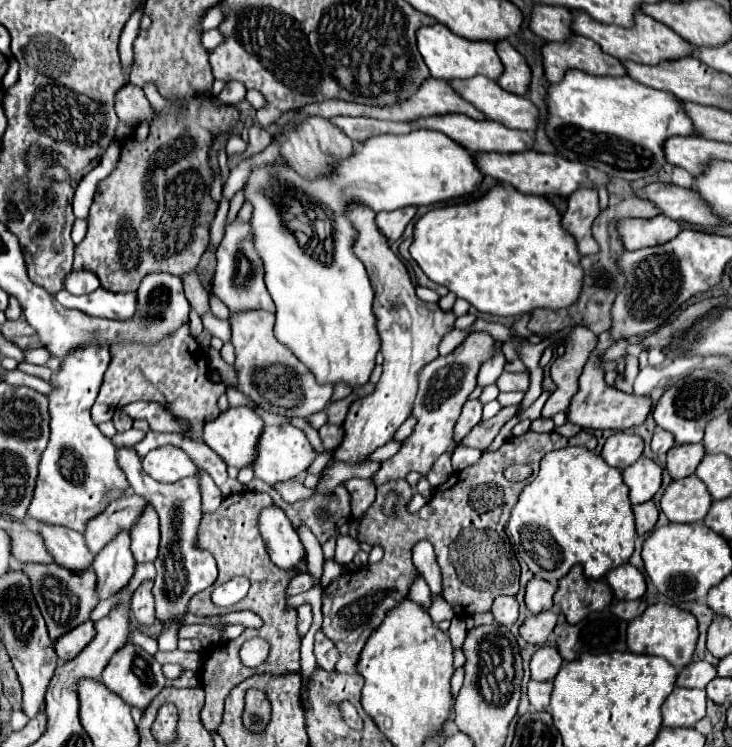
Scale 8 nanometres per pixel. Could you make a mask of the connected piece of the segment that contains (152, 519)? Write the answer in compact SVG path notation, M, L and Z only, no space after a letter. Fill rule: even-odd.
M152 504L144 508L140 520L130 528L130 538L132 538L132 554L136 562L152 562L156 558L160 528L158 528L158 514L152 508Z

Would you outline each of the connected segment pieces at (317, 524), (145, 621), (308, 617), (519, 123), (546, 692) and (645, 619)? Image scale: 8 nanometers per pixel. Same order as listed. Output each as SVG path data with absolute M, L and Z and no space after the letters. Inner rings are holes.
M258 478L248 484L248 490L268 492L274 502L280 502L286 508L294 528L300 524L310 526L310 530L320 542L326 542L330 536L338 536L338 526L350 520L350 494L344 486L338 486L332 498L324 498L320 492L316 492L310 500L300 500L294 504L286 504L278 496L278 492L274 492L268 484Z
M144 580L134 596L132 596L132 614L138 620L140 626L152 626L154 624L154 600L152 600L152 582Z
M302 604L298 608L298 634L304 638L306 632L310 630L310 624L312 624L312 610L310 610L310 604Z
M474 76L472 80L452 80L448 84L466 102L474 104L480 112L484 112L486 118L502 122L508 128L534 130L538 124L536 106L524 96L508 94L494 80Z
M530 680L530 684L528 684L528 700L536 710L548 710L550 694L552 694L552 682Z
M656 602L646 608L638 618L634 618L628 624L628 648L636 654L656 654L668 660L676 670L682 670L692 662L694 650L696 650L696 640L698 640L698 622L696 618L680 610L678 606Z

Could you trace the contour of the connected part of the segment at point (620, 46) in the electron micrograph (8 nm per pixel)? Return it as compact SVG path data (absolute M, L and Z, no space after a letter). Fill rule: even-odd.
M572 10L572 32L594 40L606 54L618 60L636 60L640 64L658 64L662 60L676 60L680 56L688 56L690 52L690 44L684 38L680 38L672 28L668 28L666 24L660 24L658 20L646 16L640 10L634 14L632 28L622 28L616 24L600 24L592 20L592 16L588 16L586 12Z

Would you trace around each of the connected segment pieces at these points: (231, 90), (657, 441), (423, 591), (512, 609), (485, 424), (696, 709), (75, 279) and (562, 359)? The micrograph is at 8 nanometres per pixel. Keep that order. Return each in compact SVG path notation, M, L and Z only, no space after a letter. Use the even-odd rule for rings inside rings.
M232 80L232 82L226 82L224 90L216 96L216 99L220 104L232 106L232 104L236 104L236 102L242 102L242 100L244 100L244 94L246 94L244 84Z
M656 428L652 436L652 452L656 456L664 456L672 446L674 446L674 436L662 428Z
M417 570L416 578L410 587L409 598L420 604L425 610L428 610L431 604L430 594L430 589L425 579Z
M498 596L492 604L492 614L496 624L512 626L518 618L518 600L516 596Z
M518 406L502 408L502 410L498 412L498 416L490 418L490 420L480 420L480 422L460 440L460 446L486 450L486 448L490 446L490 442L496 438L498 430L500 430L512 416L516 416L516 410L518 410Z
M676 686L662 704L662 726L694 726L706 714L706 692Z
M70 272L66 278L66 290L72 294L88 294L98 288L98 280L92 272Z
M586 326L574 328L566 338L570 340L566 352L552 362L552 380L556 384L556 390L546 400L542 418L552 418L554 414L568 408L572 396L578 392L578 378L582 374L582 368L592 348L596 346L596 334L592 334Z

